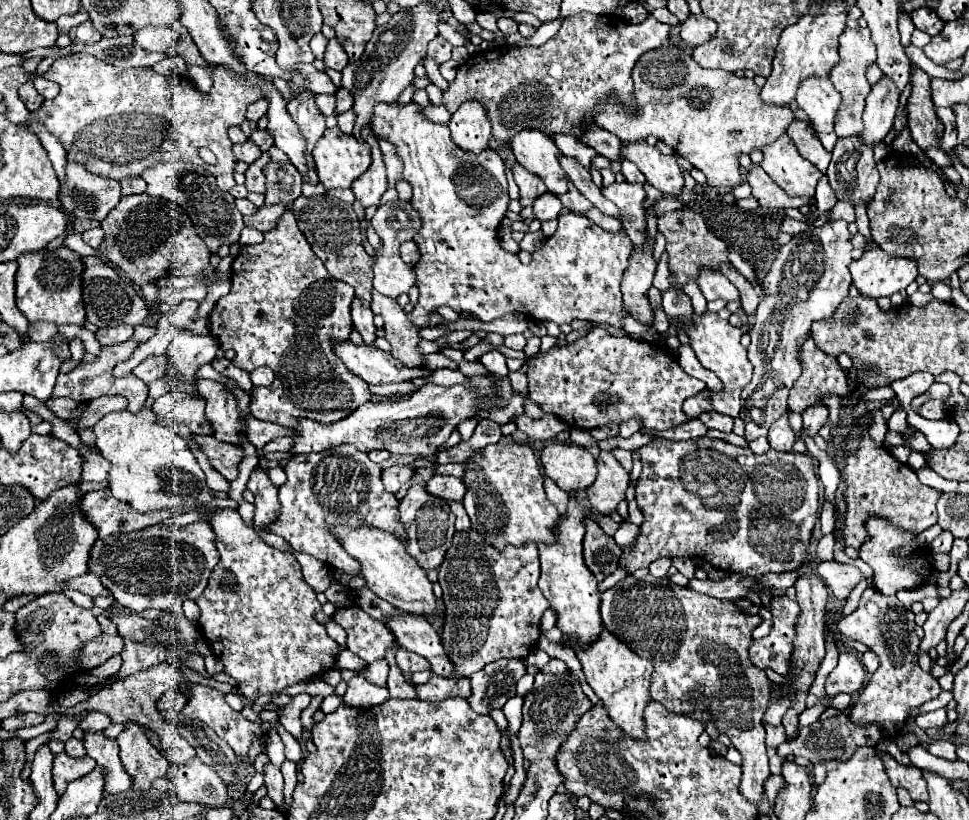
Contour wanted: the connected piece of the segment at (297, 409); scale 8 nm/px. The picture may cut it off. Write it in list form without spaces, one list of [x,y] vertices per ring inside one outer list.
[[[292,212],[282,214],[278,226],[266,232],[266,240],[262,244],[240,248],[240,254],[232,262],[230,284],[230,292],[216,302],[210,314],[212,338],[222,346],[222,350],[236,352],[232,360],[234,366],[246,372],[252,372],[258,366],[268,366],[276,374],[268,394],[250,394],[250,412],[254,418],[276,422],[286,428],[294,428],[298,418],[336,422],[372,398],[368,384],[346,370],[342,360],[334,354],[334,342],[348,342],[354,330],[350,320],[354,288],[328,274],[322,260],[312,252],[310,244],[300,232]]]

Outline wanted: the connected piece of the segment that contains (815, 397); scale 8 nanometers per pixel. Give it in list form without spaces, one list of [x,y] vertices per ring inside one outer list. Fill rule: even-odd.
[[[810,336],[802,346],[800,360],[804,372],[794,382],[788,396],[788,408],[792,412],[802,414],[806,408],[822,402],[826,394],[848,396],[850,386],[846,380],[846,372],[834,356],[826,356],[822,350],[818,350]]]

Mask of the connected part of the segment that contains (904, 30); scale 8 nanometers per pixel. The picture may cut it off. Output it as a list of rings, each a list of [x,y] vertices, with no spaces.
[[[904,10],[898,12],[898,30],[900,30],[900,36],[902,36],[902,44],[908,44],[910,42],[910,36],[914,32],[914,24],[912,24],[912,16]]]

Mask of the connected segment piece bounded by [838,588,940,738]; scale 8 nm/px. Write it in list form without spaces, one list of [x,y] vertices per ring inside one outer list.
[[[866,588],[860,596],[860,606],[838,622],[838,630],[848,638],[866,644],[880,658],[880,668],[872,674],[860,698],[850,708],[850,720],[858,726],[874,722],[888,738],[896,738],[900,734],[898,724],[908,720],[910,710],[940,694],[938,680],[928,672],[922,672],[918,662],[914,662],[914,652],[920,642],[914,632],[914,614],[908,612],[896,596],[884,596],[876,588]]]

